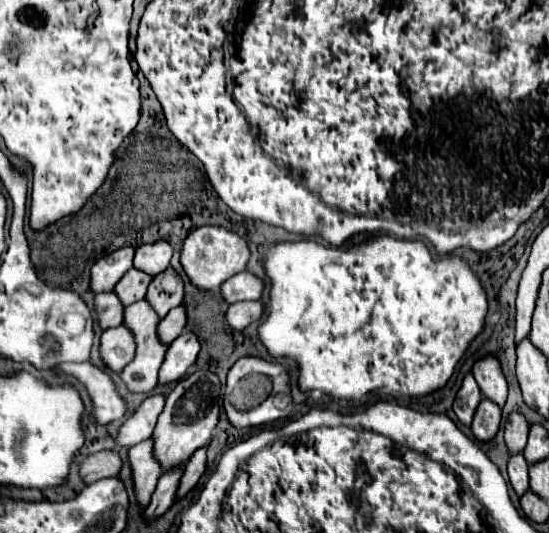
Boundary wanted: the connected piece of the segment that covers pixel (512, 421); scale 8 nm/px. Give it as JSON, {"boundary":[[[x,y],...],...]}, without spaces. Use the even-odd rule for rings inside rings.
{"boundary":[[[512,413],[510,419],[506,421],[506,427],[504,427],[504,441],[506,441],[506,447],[512,455],[516,453],[522,453],[524,447],[526,447],[526,437],[528,437],[528,421],[520,415],[520,413]]]}

